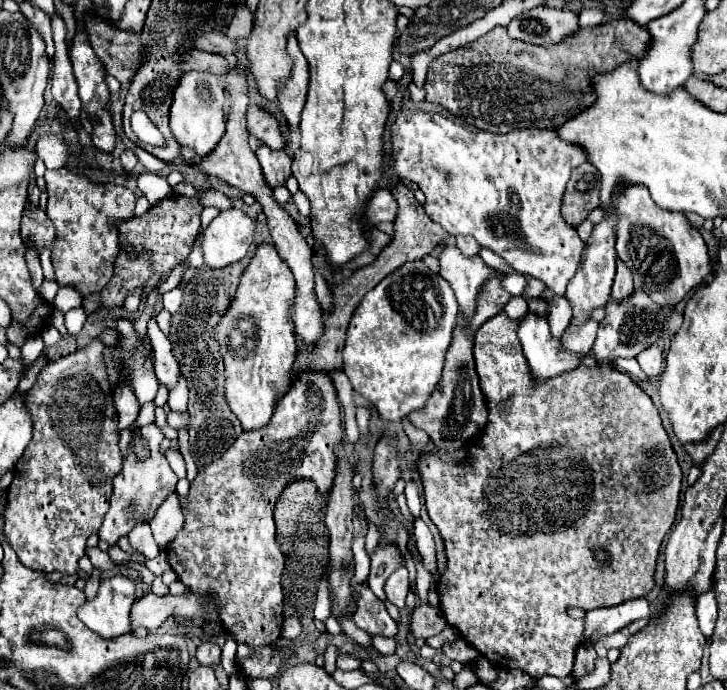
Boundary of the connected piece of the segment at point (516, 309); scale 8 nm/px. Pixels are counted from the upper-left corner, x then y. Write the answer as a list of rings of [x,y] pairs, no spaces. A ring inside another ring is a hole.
[[[521,296],[512,297],[504,308],[504,312],[512,319],[523,316],[528,311],[528,304]]]

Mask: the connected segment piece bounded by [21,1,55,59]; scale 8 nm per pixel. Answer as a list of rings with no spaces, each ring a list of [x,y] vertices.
[[[29,1],[21,3],[21,13],[29,19],[29,23],[43,35],[43,41],[45,41],[45,51],[47,51],[47,57],[53,59],[53,53],[55,53],[55,45],[53,45],[53,35],[51,35],[51,19],[47,13],[43,13],[39,7],[31,5]]]

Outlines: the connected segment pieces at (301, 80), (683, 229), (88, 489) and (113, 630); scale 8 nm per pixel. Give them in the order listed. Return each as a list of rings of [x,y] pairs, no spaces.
[[[289,37],[287,53],[293,61],[293,73],[291,73],[289,81],[285,85],[281,85],[281,93],[279,93],[277,99],[279,99],[279,105],[281,105],[281,113],[289,121],[289,127],[295,129],[299,125],[299,115],[301,115],[305,95],[307,95],[309,69],[307,69],[307,59],[299,51],[299,45],[297,45],[295,37]]]
[[[643,185],[625,187],[611,203],[619,215],[617,225],[617,255],[631,269],[635,289],[645,291],[663,309],[677,305],[691,289],[695,289],[711,271],[707,245],[685,215],[663,211],[651,199]]]
[[[93,339],[87,347],[49,363],[39,373],[37,383],[25,393],[27,407],[33,411],[33,439],[15,467],[15,477],[7,491],[5,535],[19,561],[35,571],[59,571],[61,575],[75,575],[79,571],[77,563],[85,555],[85,541],[99,531],[109,509],[113,477],[123,465],[117,429],[119,419],[113,405],[103,349],[103,343]]]
[[[115,575],[101,581],[95,599],[79,607],[79,619],[101,637],[119,637],[131,633],[129,611],[137,601],[137,583],[129,577]]]

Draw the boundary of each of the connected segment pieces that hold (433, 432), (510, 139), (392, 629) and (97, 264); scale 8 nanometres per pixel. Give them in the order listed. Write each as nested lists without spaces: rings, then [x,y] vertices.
[[[459,315],[457,327],[453,331],[453,343],[445,357],[441,385],[437,385],[437,389],[429,397],[425,409],[413,411],[407,417],[411,425],[425,431],[431,437],[431,441],[435,443],[435,447],[443,449],[443,451],[459,451],[469,439],[475,437],[475,433],[487,421],[487,401],[485,401],[485,395],[481,393],[479,377],[475,371],[475,359],[473,359],[473,351],[471,351],[473,337],[469,333],[461,331],[461,321],[463,319]]]
[[[403,107],[401,109],[401,113],[397,115],[397,121],[391,125],[391,129],[393,129],[391,143],[393,143],[393,157],[395,157],[395,163],[393,163],[395,179],[405,177],[405,179],[415,181],[419,185],[419,189],[427,197],[427,203],[423,207],[425,207],[427,215],[435,223],[439,223],[451,235],[473,235],[481,245],[485,245],[493,253],[501,255],[519,273],[535,277],[535,279],[541,279],[547,285],[547,289],[551,289],[555,295],[563,295],[565,293],[569,281],[573,279],[573,273],[577,273],[577,269],[581,265],[581,257],[583,257],[583,249],[585,249],[585,243],[579,239],[575,227],[567,225],[561,215],[561,201],[563,201],[563,193],[565,193],[565,185],[569,181],[569,175],[571,175],[571,171],[577,165],[587,161],[585,151],[581,147],[573,145],[571,141],[561,139],[555,129],[515,129],[515,131],[509,131],[505,135],[501,135],[501,133],[487,133],[487,131],[473,131],[473,129],[465,129],[461,125],[455,125],[451,119],[445,119],[441,115],[429,115],[429,113],[423,113],[419,109],[411,111],[411,107]]]
[[[357,583],[355,585],[355,597],[357,597],[357,609],[353,613],[353,623],[367,631],[369,635],[381,635],[381,637],[395,637],[397,635],[397,623],[391,619],[391,615],[385,609],[385,603],[381,599],[373,597],[373,591],[369,585]]]
[[[61,167],[46,170],[47,215],[57,229],[53,265],[59,285],[75,285],[83,295],[101,291],[113,277],[113,263],[119,253],[115,221],[133,217],[135,193],[123,185],[93,183],[83,171]]]

